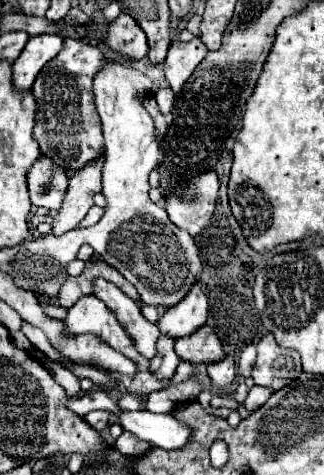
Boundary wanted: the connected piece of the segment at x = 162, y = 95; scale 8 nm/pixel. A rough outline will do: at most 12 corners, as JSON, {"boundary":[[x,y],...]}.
{"boundary":[[159,88],[155,100],[163,114],[171,112],[173,90]]}

